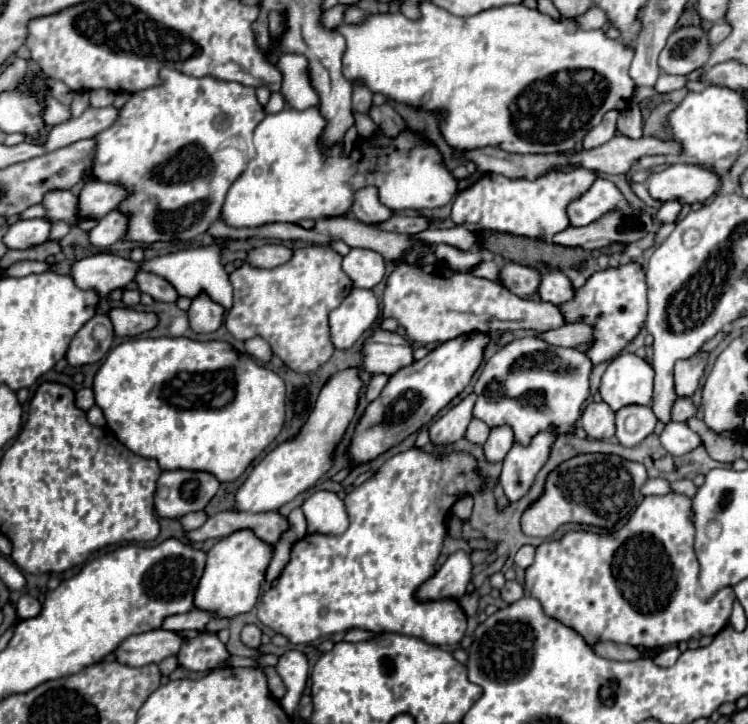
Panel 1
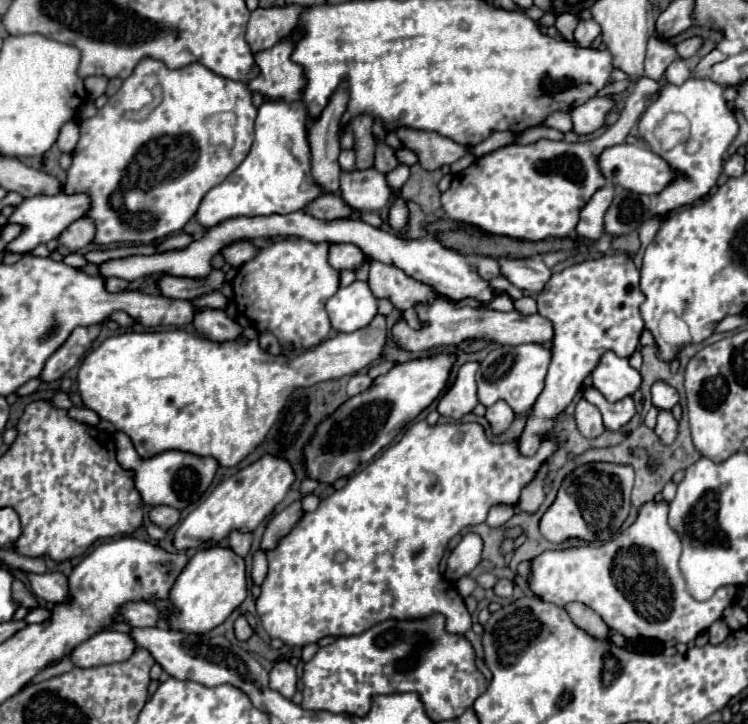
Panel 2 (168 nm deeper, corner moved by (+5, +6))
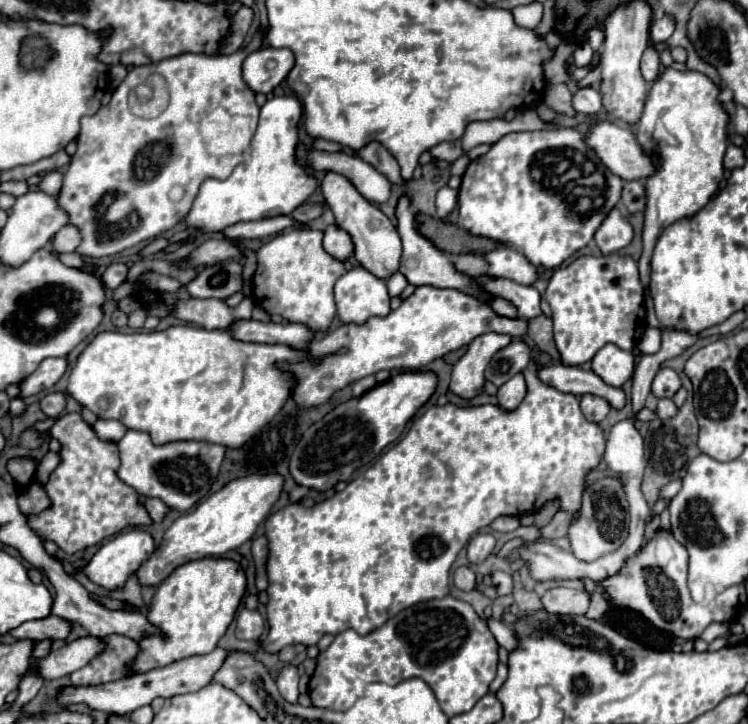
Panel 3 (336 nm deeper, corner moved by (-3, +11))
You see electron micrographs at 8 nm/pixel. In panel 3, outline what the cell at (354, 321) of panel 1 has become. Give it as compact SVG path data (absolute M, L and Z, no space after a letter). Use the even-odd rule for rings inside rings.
M363 266L351 268L335 284L337 316L345 324L363 324L373 316L389 314L389 294L385 280L379 280Z

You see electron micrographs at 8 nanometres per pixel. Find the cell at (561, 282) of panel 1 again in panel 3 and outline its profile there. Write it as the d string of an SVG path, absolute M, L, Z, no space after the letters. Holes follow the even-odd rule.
M495 248L485 254L489 264L487 274L493 278L507 278L517 284L533 284L537 280L537 268L513 248Z

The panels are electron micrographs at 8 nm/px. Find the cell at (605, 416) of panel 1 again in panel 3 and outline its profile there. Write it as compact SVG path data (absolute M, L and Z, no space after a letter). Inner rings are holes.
M585 394L585 396L581 398L581 410L583 410L583 414L585 414L587 420L591 420L591 422L601 422L601 420L609 414L611 406L607 404L607 400L603 400L603 398L599 398L599 396Z

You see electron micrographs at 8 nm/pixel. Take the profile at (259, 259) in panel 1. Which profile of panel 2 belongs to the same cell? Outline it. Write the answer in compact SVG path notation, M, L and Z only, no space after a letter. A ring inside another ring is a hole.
M237 241L237 243L231 243L229 247L225 247L221 253L225 255L229 265L241 267L243 263L251 261L251 257L255 257L255 253L259 253L259 247L255 247L249 241Z

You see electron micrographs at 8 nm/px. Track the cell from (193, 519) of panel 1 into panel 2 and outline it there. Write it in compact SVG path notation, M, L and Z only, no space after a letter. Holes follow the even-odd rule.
M153 507L151 511L151 521L155 521L155 525L165 527L165 529L177 525L179 519L181 519L181 511L173 507Z

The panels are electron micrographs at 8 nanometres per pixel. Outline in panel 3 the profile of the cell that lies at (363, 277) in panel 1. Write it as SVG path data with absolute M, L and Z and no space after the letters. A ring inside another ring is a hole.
M327 226L323 232L323 248L335 256L337 260L347 260L353 254L353 242L347 232L343 232L339 226Z

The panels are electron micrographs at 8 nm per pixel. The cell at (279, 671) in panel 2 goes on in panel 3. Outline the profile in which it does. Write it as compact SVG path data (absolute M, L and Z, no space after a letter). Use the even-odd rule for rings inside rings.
M285 666L277 678L277 690L279 694L295 704L297 698L299 698L299 690L297 690L297 684L299 684L299 674L297 674L297 668L295 666Z

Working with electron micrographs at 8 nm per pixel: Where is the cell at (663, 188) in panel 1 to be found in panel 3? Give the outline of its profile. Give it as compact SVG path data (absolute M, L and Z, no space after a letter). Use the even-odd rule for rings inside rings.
M613 120L593 124L585 134L585 144L623 180L643 180L655 172L653 160L639 148L633 130L621 128Z

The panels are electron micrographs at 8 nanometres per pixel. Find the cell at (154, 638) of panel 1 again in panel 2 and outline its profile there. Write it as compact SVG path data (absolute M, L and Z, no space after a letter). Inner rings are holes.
M103 631L81 643L71 651L71 659L77 667L95 667L107 663L127 661L131 653L135 653L139 645L131 641L129 633L119 631Z

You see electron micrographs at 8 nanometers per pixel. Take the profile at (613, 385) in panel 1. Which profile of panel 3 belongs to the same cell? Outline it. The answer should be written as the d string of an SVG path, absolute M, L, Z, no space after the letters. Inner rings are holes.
M607 344L593 356L591 370L605 384L621 388L633 376L633 354L615 344Z

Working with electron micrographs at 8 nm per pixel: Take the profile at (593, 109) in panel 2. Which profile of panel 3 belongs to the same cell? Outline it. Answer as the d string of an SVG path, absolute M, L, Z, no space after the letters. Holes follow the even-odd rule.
M593 86L579 88L573 94L573 108L583 114L597 114L601 110L601 94Z

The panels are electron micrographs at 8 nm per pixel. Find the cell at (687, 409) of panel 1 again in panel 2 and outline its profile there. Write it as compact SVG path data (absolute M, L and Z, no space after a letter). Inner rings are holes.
M655 383L651 395L653 395L653 405L661 411L671 411L677 405L677 397L679 397L675 389L667 383Z

